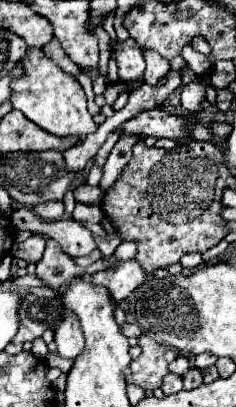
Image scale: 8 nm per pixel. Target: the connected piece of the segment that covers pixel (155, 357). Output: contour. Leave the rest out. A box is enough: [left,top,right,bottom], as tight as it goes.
[126,335,180,389]

